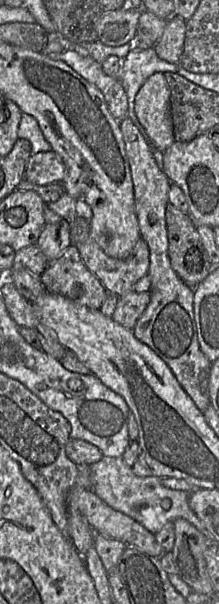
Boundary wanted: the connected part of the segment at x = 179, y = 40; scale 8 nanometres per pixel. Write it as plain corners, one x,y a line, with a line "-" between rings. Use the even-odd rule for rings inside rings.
173,16
166,24
162,36
154,49
162,60
178,64
183,53
186,34
186,20

